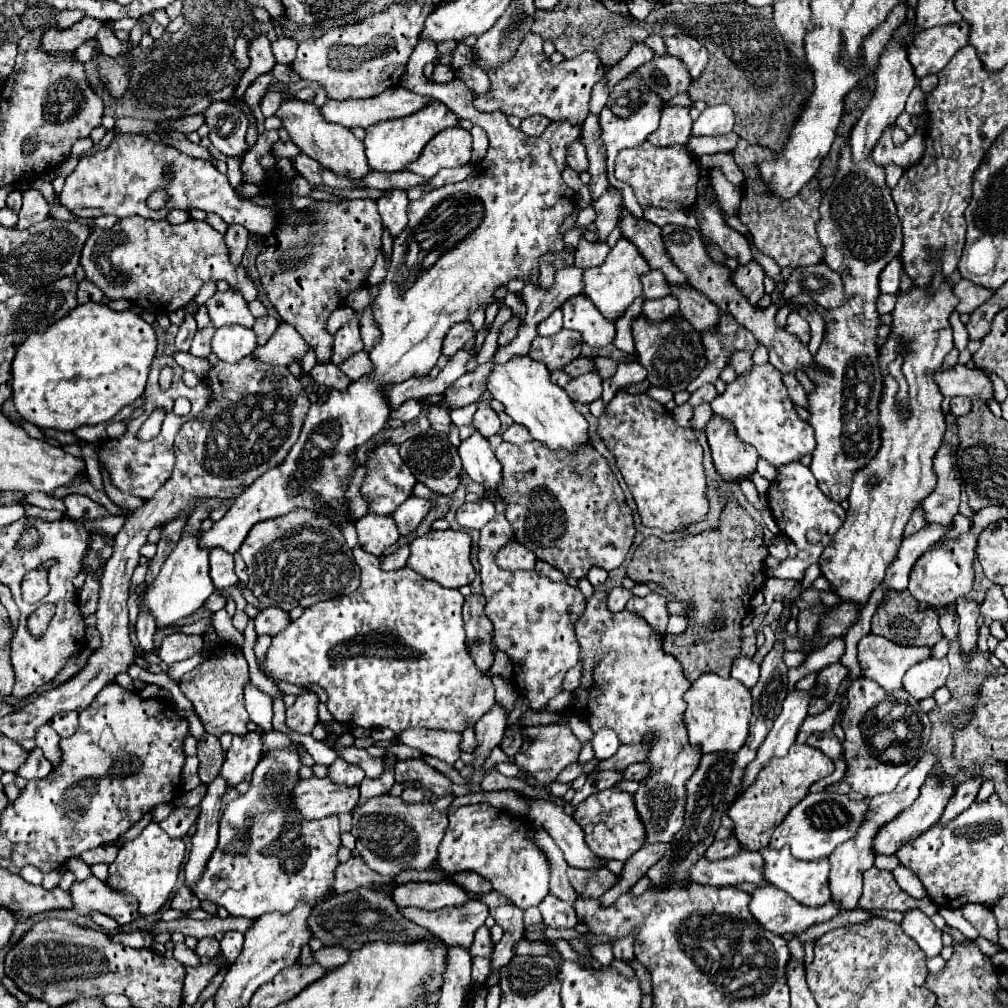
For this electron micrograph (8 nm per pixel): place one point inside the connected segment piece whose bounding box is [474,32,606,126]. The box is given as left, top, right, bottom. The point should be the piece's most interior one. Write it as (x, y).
(528, 84)

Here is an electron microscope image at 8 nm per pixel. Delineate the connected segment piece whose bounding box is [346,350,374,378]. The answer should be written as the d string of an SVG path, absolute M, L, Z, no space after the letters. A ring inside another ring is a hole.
M366 350L354 354L352 360L354 360L354 364L356 364L356 372L346 372L350 378L352 378L352 376L354 376L354 378L362 378L362 376L366 376L366 374L370 374L370 372L374 370L374 364L370 362L370 356L368 356Z

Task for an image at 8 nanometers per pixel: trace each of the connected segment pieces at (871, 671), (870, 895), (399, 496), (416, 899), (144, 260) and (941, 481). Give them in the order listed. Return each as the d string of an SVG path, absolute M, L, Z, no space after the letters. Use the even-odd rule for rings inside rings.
M868 634L858 642L858 664L862 676L878 682L886 692L902 688L906 670L926 658L930 658L926 646L898 646L876 634Z
M876 866L866 870L864 874L864 892L858 902L858 908L862 910L900 910L900 912L918 908L928 916L936 912L936 904L928 896L922 900L910 898L904 890L900 890L892 872L880 870Z
M374 450L366 468L368 476L362 494L370 504L370 512L392 514L412 494L416 478L402 462L398 450Z
M406 882L400 884L392 898L396 906L418 906L424 910L440 910L448 906L464 906L470 896L456 882Z
M138 216L122 218L114 228L90 234L84 244L80 264L90 282L94 282L108 300L126 298L140 308L168 316L174 310L192 302L198 290L208 280L226 280L232 288L244 294L250 302L259 291L244 272L244 266L234 266L228 260L228 248L224 236L216 232L208 222L188 220L172 226L166 220L146 220Z
M942 444L934 458L934 474L938 478L938 484L922 502L926 524L938 522L940 526L950 526L952 518L958 514L961 483L957 479L952 453L950 444Z

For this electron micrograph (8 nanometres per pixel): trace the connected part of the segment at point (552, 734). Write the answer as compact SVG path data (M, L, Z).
M556 722L548 726L532 726L522 730L522 746L516 754L516 766L522 772L530 772L540 786L548 786L556 780L556 776L572 762L576 762L576 754L580 752L580 744L570 730L568 722Z

